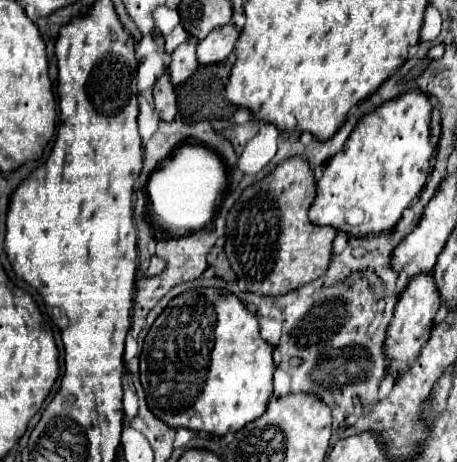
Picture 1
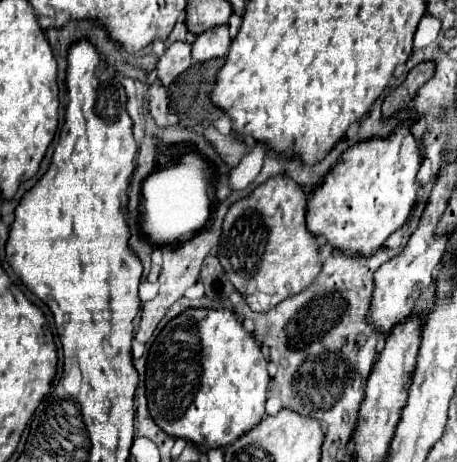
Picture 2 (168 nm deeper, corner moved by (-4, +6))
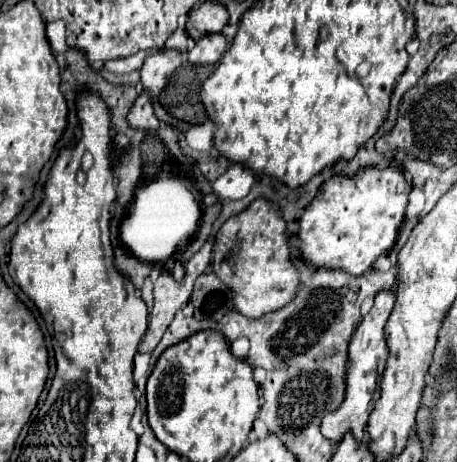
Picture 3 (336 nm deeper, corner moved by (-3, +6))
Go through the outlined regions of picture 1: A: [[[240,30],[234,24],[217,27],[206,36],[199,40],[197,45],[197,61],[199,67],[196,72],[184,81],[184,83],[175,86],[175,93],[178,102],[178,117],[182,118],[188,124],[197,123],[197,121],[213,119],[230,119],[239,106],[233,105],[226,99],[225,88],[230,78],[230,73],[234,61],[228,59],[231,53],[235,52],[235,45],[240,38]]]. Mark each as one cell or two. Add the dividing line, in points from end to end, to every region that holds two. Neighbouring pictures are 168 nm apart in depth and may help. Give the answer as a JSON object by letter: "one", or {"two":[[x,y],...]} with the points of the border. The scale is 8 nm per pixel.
{"A":{"two":[[227,58],[212,64],[200,65]]}}

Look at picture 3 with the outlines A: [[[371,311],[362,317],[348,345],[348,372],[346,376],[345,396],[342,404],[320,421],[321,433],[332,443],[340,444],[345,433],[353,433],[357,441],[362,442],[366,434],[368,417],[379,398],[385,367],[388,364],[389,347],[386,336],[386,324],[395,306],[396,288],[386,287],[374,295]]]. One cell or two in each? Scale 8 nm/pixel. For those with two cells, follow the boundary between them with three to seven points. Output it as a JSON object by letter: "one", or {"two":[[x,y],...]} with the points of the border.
{"A":"one"}

